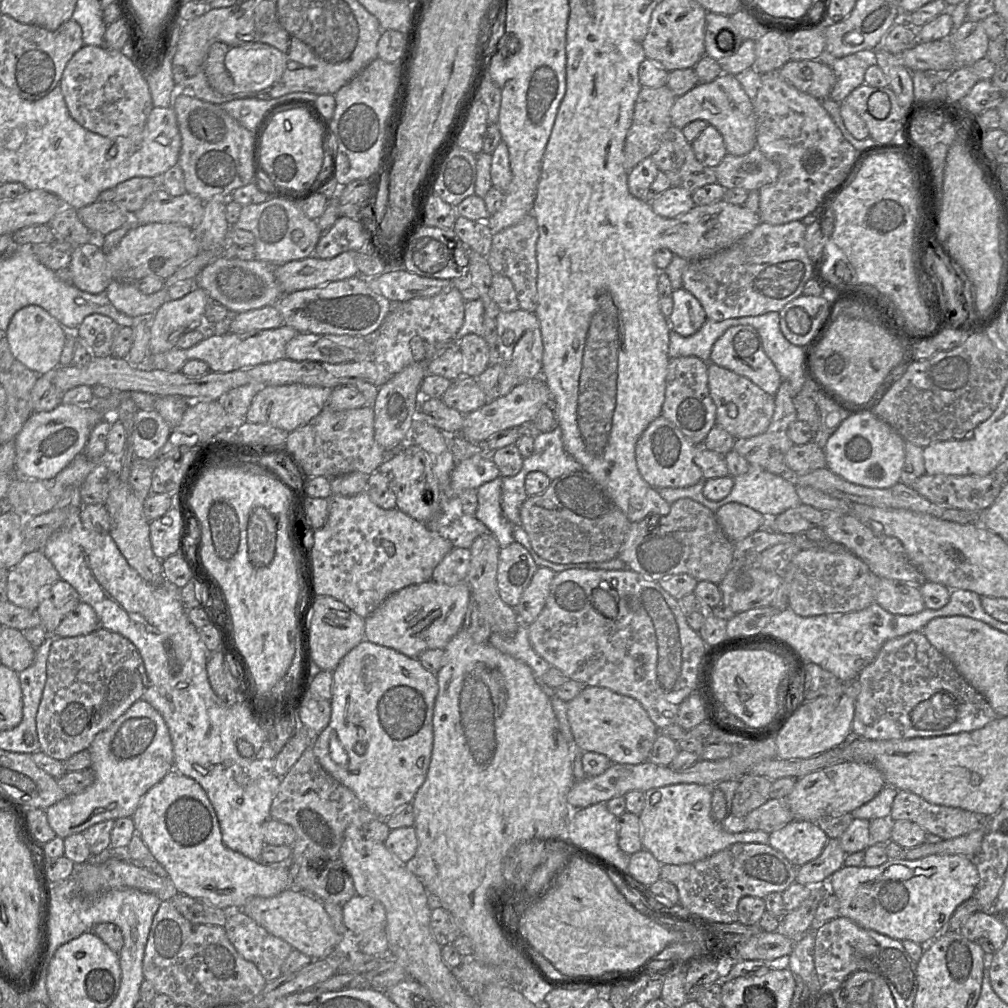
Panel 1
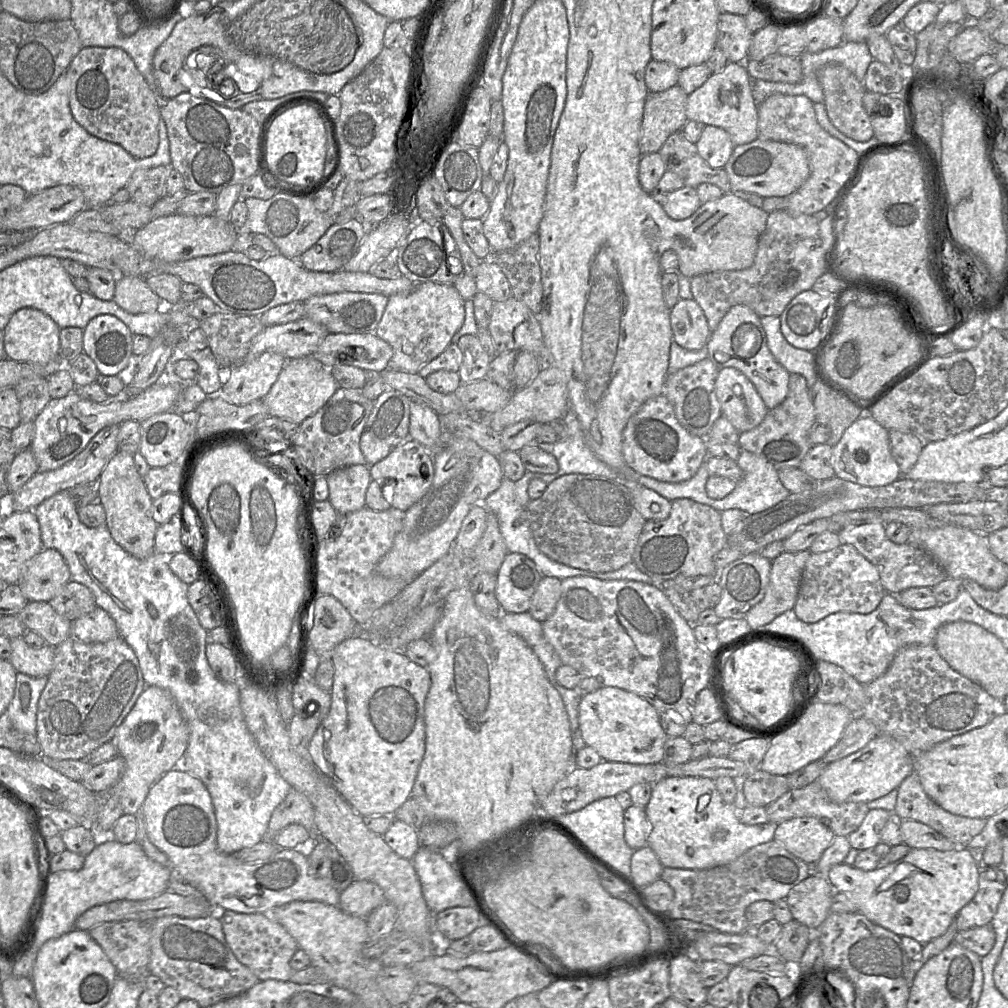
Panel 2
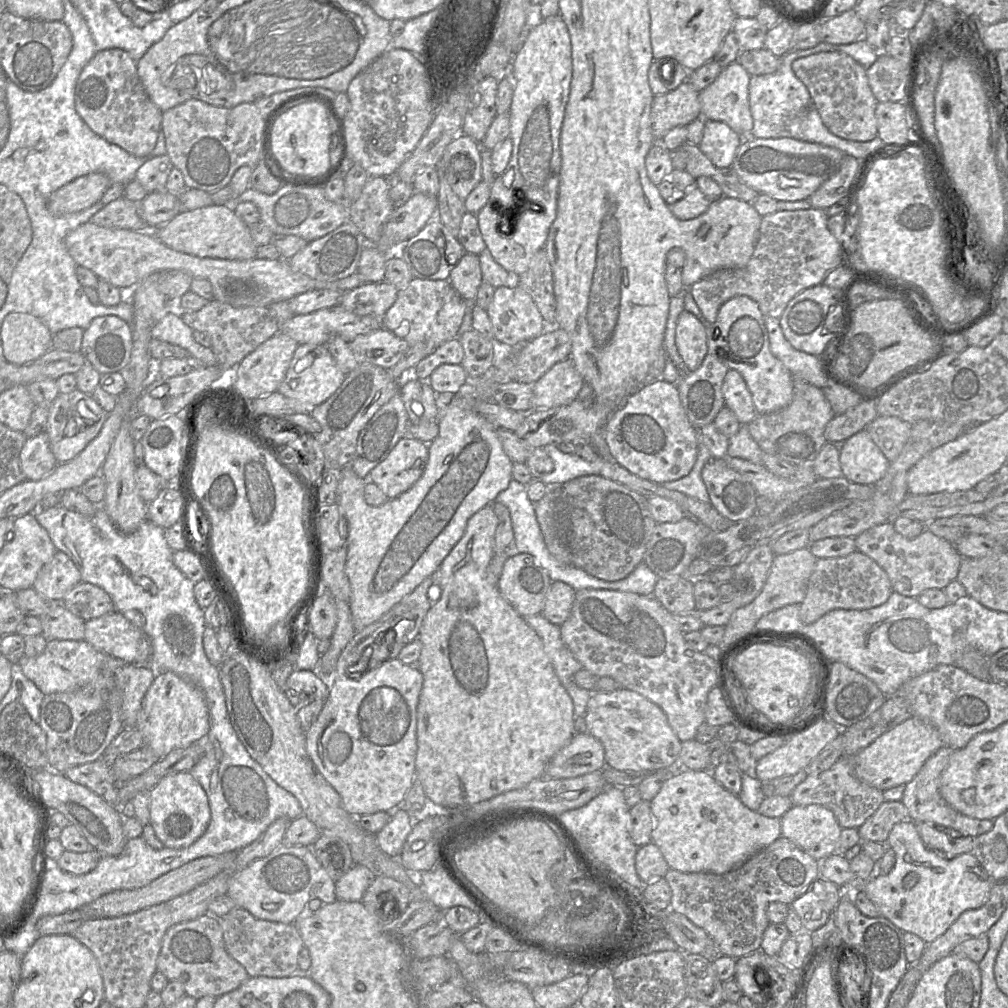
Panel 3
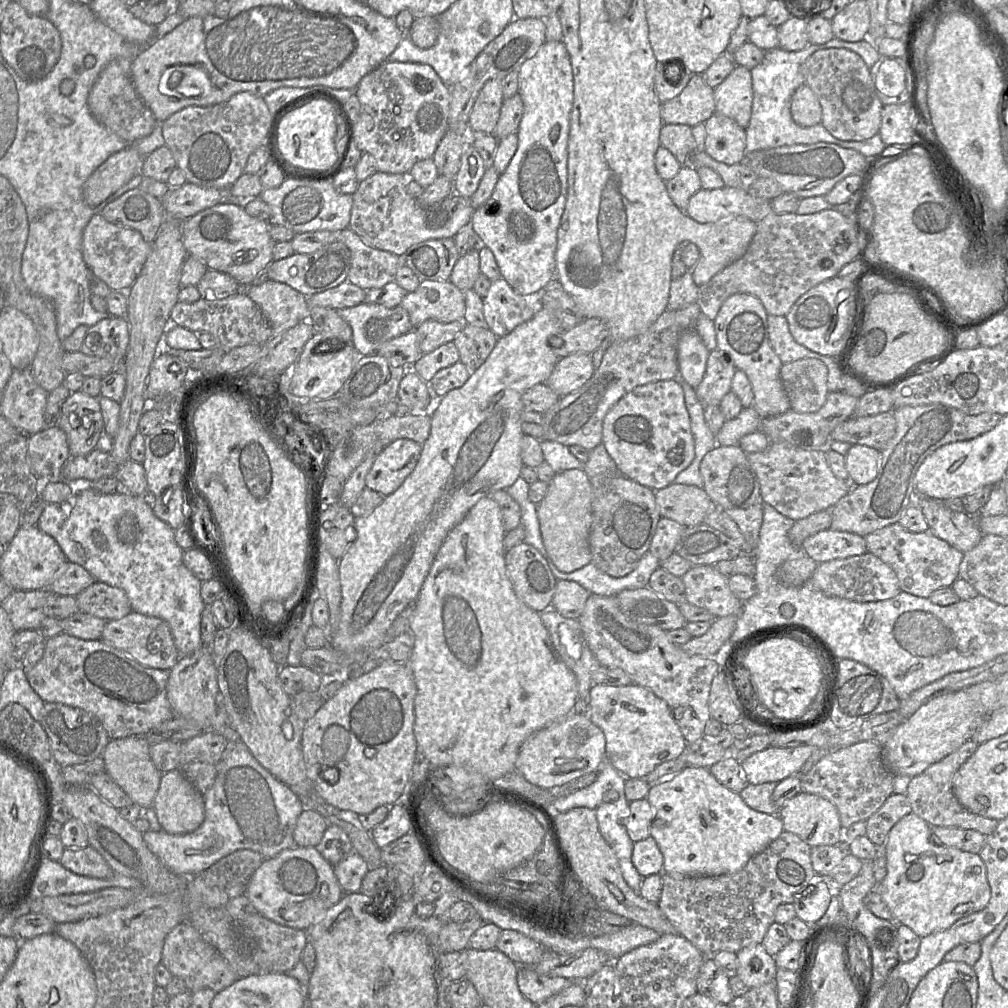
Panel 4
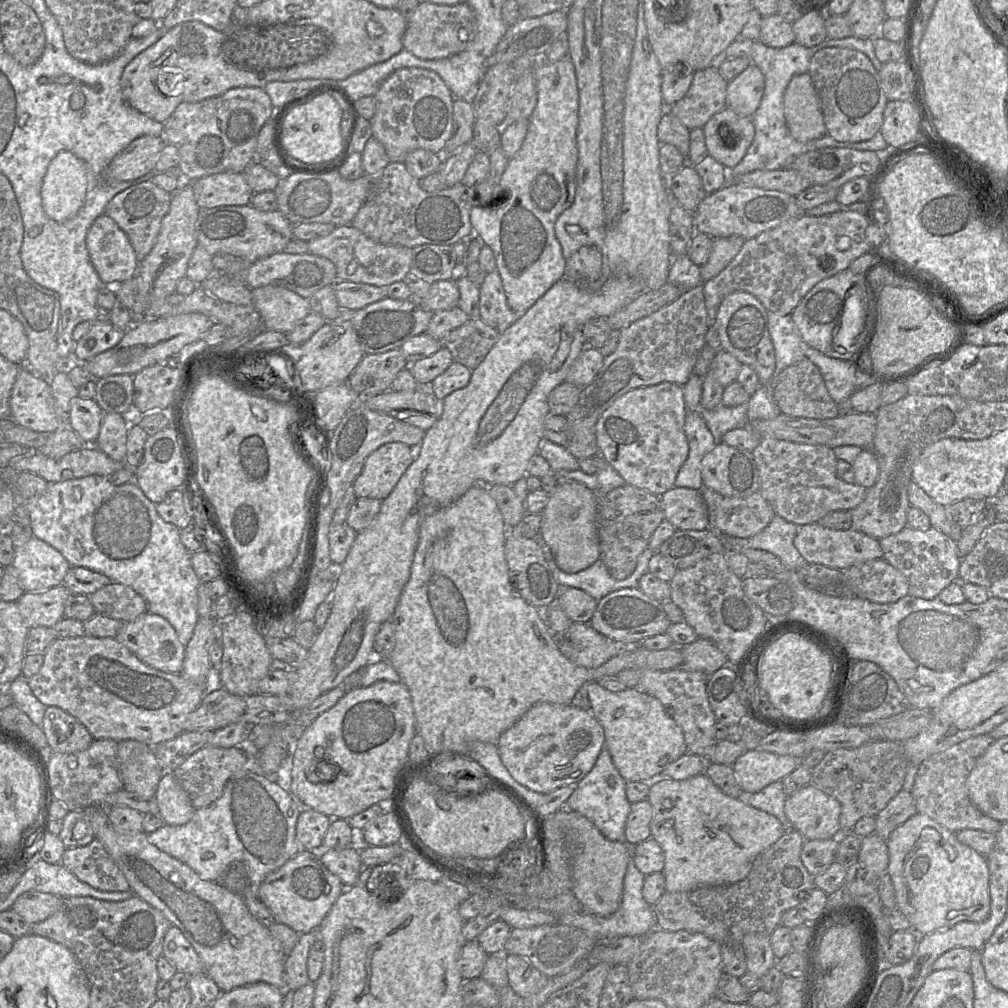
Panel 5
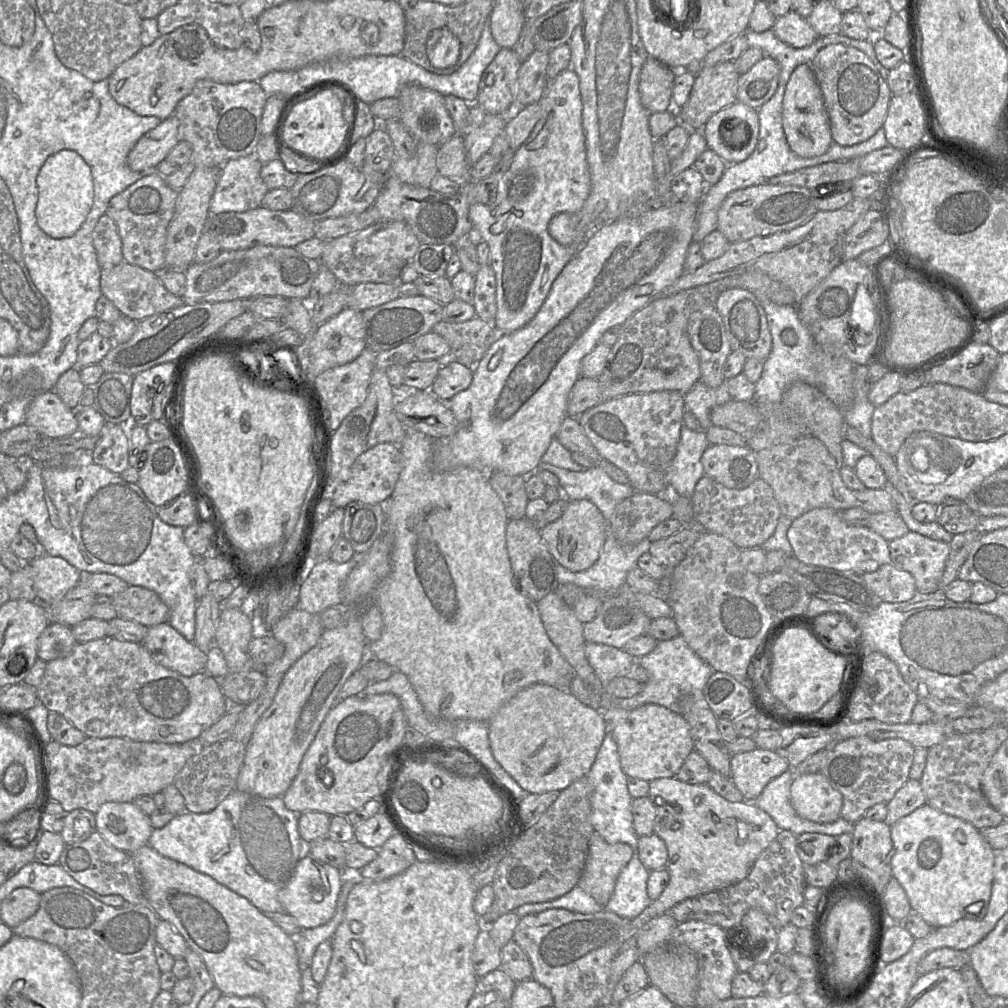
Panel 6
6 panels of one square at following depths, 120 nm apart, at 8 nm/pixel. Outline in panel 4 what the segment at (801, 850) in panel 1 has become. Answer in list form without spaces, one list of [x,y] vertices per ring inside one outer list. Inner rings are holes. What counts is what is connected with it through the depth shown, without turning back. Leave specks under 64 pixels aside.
[[[799,792],[779,809],[784,831],[797,835],[811,848],[843,843],[839,812],[829,800]]]

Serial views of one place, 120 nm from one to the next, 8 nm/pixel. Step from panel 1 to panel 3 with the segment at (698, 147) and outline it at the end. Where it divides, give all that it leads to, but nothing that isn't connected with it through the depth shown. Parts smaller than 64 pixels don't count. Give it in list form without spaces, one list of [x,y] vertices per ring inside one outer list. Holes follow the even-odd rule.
[[[704,121],[702,140],[698,147],[708,159],[719,168],[731,167],[744,137],[731,129],[726,123]]]

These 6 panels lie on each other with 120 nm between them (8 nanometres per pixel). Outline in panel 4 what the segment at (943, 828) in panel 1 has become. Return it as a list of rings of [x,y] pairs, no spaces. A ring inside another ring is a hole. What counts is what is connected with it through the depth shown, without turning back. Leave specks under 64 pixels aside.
[[[972,740],[963,743],[957,750],[944,757],[939,762],[929,766],[921,774],[911,778],[906,796],[912,812],[926,821],[931,827],[958,827],[975,830],[988,836],[996,829],[999,821],[985,818],[965,809],[952,791],[952,780],[958,769],[972,756],[978,748]]]

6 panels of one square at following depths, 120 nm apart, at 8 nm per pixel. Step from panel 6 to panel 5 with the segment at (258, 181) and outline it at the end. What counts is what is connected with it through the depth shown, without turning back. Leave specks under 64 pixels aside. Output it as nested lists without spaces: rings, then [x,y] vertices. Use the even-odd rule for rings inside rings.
[[[221,172],[192,182],[199,208],[249,205],[253,191],[243,172]]]

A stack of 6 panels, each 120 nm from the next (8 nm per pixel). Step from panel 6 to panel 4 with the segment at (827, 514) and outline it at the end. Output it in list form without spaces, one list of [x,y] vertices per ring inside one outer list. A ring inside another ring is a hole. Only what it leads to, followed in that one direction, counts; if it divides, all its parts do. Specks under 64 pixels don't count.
[[[824,530],[806,538],[802,551],[818,564],[867,552],[865,538],[851,532]]]

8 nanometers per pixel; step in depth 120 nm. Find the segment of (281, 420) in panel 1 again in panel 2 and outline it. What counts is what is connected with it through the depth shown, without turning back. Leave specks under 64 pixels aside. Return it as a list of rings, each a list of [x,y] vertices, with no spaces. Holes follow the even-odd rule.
[[[305,356],[286,361],[278,379],[262,399],[269,415],[297,424],[317,412],[339,388],[331,371],[314,356]]]

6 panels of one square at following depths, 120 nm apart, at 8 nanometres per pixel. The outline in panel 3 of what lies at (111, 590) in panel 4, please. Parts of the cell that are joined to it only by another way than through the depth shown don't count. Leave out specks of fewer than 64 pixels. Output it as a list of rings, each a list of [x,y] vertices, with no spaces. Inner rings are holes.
[[[82,581],[65,595],[61,603],[85,621],[115,611],[113,601],[105,590]]]

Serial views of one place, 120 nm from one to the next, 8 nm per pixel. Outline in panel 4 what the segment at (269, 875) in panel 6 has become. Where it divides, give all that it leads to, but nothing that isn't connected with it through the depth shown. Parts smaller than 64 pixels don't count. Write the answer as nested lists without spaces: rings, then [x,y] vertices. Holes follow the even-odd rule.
[[[239,738],[227,741],[216,765],[214,784],[203,794],[205,818],[195,831],[175,835],[149,830],[143,834],[149,850],[177,875],[197,875],[241,849],[253,850],[265,860],[295,847],[293,832],[303,805],[290,788],[268,772]]]

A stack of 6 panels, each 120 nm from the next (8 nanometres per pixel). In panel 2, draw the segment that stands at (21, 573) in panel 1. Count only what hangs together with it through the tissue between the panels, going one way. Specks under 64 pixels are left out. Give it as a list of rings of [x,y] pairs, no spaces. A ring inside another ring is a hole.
[[[43,549],[27,564],[17,583],[29,602],[49,602],[71,580],[66,561],[55,549]]]

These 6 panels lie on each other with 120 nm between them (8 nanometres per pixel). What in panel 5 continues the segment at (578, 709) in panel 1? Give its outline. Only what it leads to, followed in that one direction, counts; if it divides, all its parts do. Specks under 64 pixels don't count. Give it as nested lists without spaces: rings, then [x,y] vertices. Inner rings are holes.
[[[590,681],[585,687],[591,713],[604,729],[612,761],[627,782],[650,780],[688,752],[681,727],[656,697],[636,687],[612,692],[597,681]]]

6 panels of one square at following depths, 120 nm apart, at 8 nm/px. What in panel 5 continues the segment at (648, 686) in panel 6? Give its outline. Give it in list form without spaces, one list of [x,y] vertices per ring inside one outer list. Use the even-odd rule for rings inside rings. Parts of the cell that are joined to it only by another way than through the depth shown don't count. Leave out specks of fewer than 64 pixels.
[[[698,637],[692,643],[678,647],[683,654],[683,661],[678,666],[681,669],[701,671],[710,676],[728,662],[727,656],[709,639]]]

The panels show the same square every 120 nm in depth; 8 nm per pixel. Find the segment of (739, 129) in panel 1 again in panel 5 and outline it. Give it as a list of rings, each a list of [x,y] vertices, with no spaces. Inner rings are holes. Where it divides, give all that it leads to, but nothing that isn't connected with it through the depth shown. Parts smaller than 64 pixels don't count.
[[[750,64],[742,73],[728,82],[726,105],[741,116],[751,117],[760,105],[765,80],[760,69]]]

